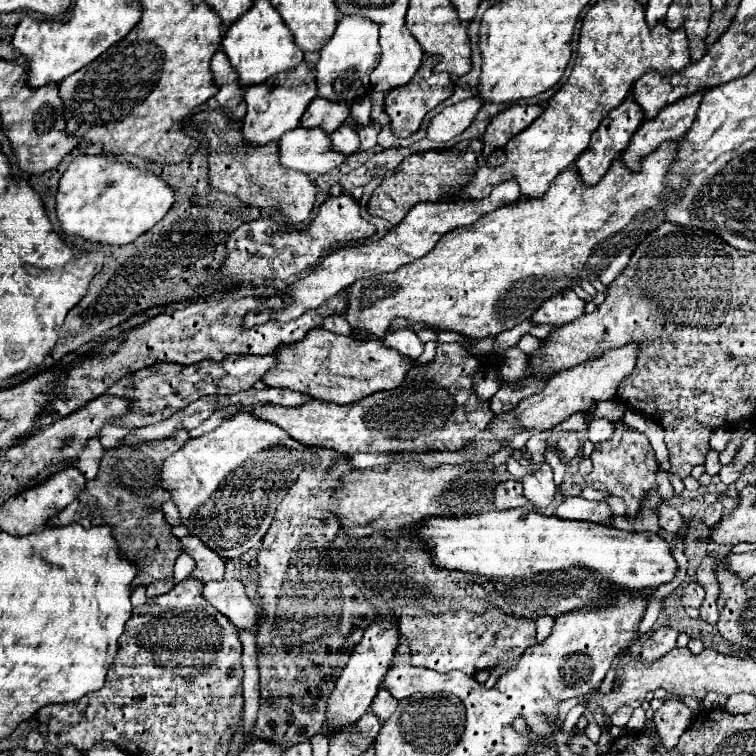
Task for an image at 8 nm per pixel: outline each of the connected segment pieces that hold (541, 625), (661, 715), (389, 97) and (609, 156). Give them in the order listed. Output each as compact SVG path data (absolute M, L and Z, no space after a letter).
M542 616L542 618L536 620L536 624L538 624L536 640L538 640L538 642L544 642L544 640L548 638L548 634L550 634L550 628L552 628L552 624L554 624L554 618L550 618L550 616Z
M670 696L664 700L664 704L654 712L656 730L660 736L660 742L666 750L672 750L678 744L678 738L684 730L688 730L692 722L692 710L680 704L678 696Z
M436 56L424 58L422 66L418 68L418 74L406 86L396 86L390 92L386 92L386 96L384 96L384 112L390 116L392 134L396 134L398 138L408 138L410 134L414 134L420 128L426 112L432 110L436 104L440 104L442 100L446 100L452 94L452 78L448 74L432 72L432 66L436 62L438 62Z
M630 92L630 94L626 96L626 100L624 100L616 110L612 110L612 114L608 114L608 118L604 118L604 122L600 122L600 126L596 128L596 132L594 132L592 138L590 138L588 150L584 150L584 152L578 156L578 160L576 160L576 168L578 168L582 180L584 180L588 186L590 186L590 184L596 184L596 182L606 174L606 170L608 170L608 166L612 164L612 160L618 158L618 156L626 150L626 146L628 146L632 134L634 134L636 128L642 124L642 120L644 120L644 112L642 112L640 104L636 104L634 94Z

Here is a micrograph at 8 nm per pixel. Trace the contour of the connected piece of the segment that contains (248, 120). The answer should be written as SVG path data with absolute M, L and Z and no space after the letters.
M304 62L288 74L276 74L276 78L268 78L268 82L262 82L260 86L248 86L244 94L246 116L240 128L242 140L252 146L264 146L266 142L280 140L282 134L300 126L300 118L312 98L316 98L316 78Z

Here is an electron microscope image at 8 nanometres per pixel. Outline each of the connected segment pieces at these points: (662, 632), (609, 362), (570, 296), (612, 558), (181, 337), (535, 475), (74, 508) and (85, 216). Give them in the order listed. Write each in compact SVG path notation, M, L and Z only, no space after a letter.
M660 626L646 636L640 656L648 658L648 660L656 660L656 658L664 656L664 652L668 654L668 650L672 650L676 646L676 638L678 638L678 632L674 628Z
M630 342L628 346L616 348L616 350L608 350L608 354L602 354L598 358L592 358L588 362L582 362L578 366L572 366L564 372L558 372L550 378L550 382L546 384L546 388L538 394L532 394L528 398L524 398L514 410L498 414L490 426L484 430L484 434L476 436L468 446L464 446L458 452L440 452L434 456L424 456L420 460L422 466L440 466L440 464L462 464L466 460L470 462L480 462L486 460L490 454L494 454L496 450L500 450L502 446L510 446L514 450L522 450L524 444L528 442L528 438L534 434L534 430L548 430L556 424L560 424L562 420L566 420L568 416L572 416L574 412L588 412L590 406L594 402L600 400L614 400L616 396L616 388L618 384L632 374L634 366L636 366L636 356L640 352L640 344L638 342Z
M568 290L564 294L556 294L552 302L544 302L540 310L532 316L534 322L538 324L552 324L552 326L564 326L584 314L586 302L576 296L576 292Z
M532 508L490 510L460 518L428 518L420 530L420 538L426 542L426 550L432 552L436 566L492 578L524 578L538 572L580 566L612 584L642 590L672 582L678 572L670 544L658 534L624 532L594 522L562 520Z
M338 294L336 298L330 298L324 306L320 306L316 310L308 310L296 320L290 320L290 322L268 320L262 326L244 328L244 316L250 310L264 310L264 308L280 310L284 304L286 304L286 300L280 296L272 296L272 298L226 296L222 300L206 300L206 302L198 302L198 304L188 304L182 310L168 308L162 314L158 314L156 318L142 324L140 328L132 330L132 334L128 334L128 338L120 344L120 350L116 350L114 354L90 358L88 362L82 362L80 366L72 366L72 370L68 370L68 376L64 382L64 392L60 394L60 398L56 398L56 402L52 406L48 406L48 414L44 414L44 418L40 418L40 422L36 426L44 428L44 426L68 416L70 412L80 408L80 406L76 406L76 400L88 402L92 398L98 398L114 382L118 382L122 376L132 374L140 368L148 368L156 362L174 362L174 364L188 366L188 364L196 364L202 360L220 362L226 356L234 356L234 354L238 354L238 356L272 354L284 344L300 342L308 334L308 330L320 328L326 318L342 316L348 306L348 300L342 294Z
M542 462L538 470L534 470L532 474L522 478L524 484L524 496L530 498L530 502L538 508L546 508L556 494L556 484L554 484L554 476L552 476L552 468L550 464Z
M174 434L172 438L164 440L120 444L118 448L106 450L100 462L98 476L94 480L88 480L86 490L80 494L80 498L68 504L50 522L54 526L78 522L84 528L110 524L114 526L114 538L120 542L120 554L134 560L142 568L142 580L138 584L148 586L150 582L172 576L172 568L176 558L182 554L182 546L180 540L172 534L172 526L164 520L162 510L154 510L150 506L172 500L170 492L162 488L162 462L166 460L166 456L184 446L188 438L188 434Z
M78 156L62 174L56 194L56 214L64 234L92 244L122 246L158 224L170 206L174 192L148 170L138 170L124 162L112 162L104 156Z

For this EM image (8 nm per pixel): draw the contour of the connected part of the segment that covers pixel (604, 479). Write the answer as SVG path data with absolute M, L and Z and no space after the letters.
M622 420L612 422L612 426L614 426L612 438L606 442L594 444L594 452L590 456L594 462L594 470L586 476L586 484L594 490L608 492L612 496L622 498L624 504L628 506L626 516L634 518L638 514L638 510L642 508L644 496L658 488L656 472L660 470L660 464L658 464L654 450L652 450L652 446L644 434L626 426Z

